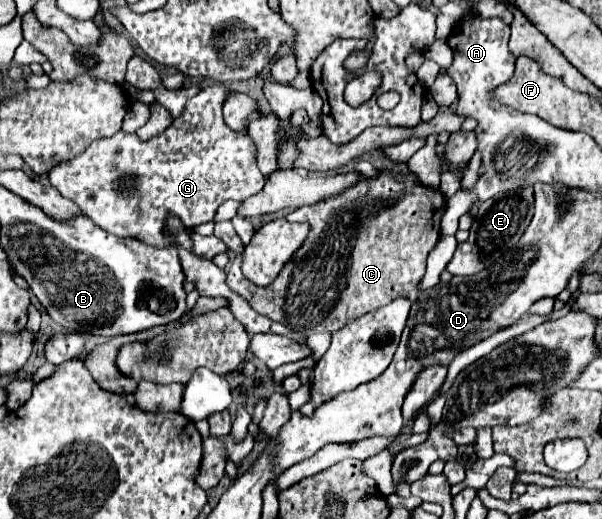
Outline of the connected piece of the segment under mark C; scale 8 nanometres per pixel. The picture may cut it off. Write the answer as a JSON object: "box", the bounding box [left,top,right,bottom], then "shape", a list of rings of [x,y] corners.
{"box":[215,171,445,333],"shape":[[[383,171],[379,177],[367,177],[355,189],[347,189],[339,197],[331,197],[327,201],[295,209],[287,215],[289,221],[307,221],[311,225],[311,233],[305,241],[305,247],[317,249],[327,247],[327,253],[295,253],[279,277],[267,285],[257,287],[251,285],[239,269],[239,257],[243,259],[244,246],[239,235],[233,229],[231,221],[215,223],[215,237],[219,237],[229,249],[235,251],[237,259],[227,271],[227,285],[231,291],[239,293],[257,313],[265,317],[277,317],[279,323],[285,327],[299,331],[299,333],[315,333],[315,331],[335,331],[347,325],[353,319],[359,319],[371,311],[377,311],[391,303],[397,297],[405,297],[415,301],[419,295],[419,283],[425,275],[427,255],[435,247],[441,235],[441,215],[445,209],[445,199],[437,189],[429,189],[419,183],[415,175],[397,175]]]}

